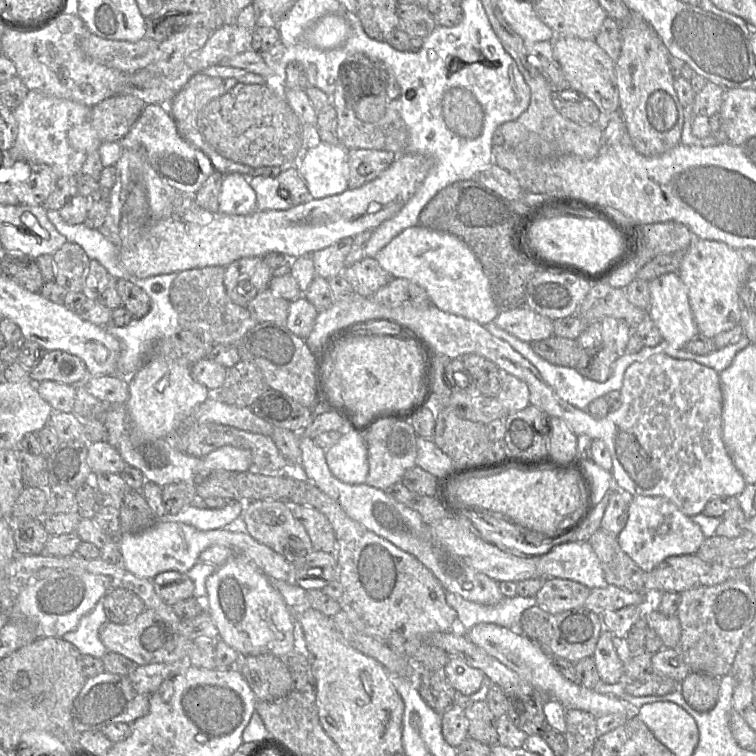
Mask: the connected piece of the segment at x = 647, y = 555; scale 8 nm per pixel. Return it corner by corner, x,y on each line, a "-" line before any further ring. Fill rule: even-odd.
633,496
627,523
617,535
620,548
645,572
652,571
670,556
696,554
705,538
691,517
662,496

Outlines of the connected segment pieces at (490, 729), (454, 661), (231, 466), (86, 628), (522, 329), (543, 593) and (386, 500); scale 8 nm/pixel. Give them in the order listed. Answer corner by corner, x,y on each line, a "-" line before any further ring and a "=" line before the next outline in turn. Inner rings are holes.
485,700
467,704
464,712
469,721
468,737
488,746
498,743
497,718
=
450,656
442,672
456,692
463,695
476,693
488,681
481,670
456,656
=
225,445
202,457
202,477
213,471
224,470
236,472
254,470
251,452
=
102,598
89,613
81,618
76,629
64,634
62,638
73,644
81,654
102,658
108,650
99,637
99,628
106,621
=
527,306
499,310
493,322
499,328
527,343
543,340
553,335
553,320
=
563,578
543,579
541,589
535,595
537,605
551,614
558,614
575,608
584,607
591,589
578,582
=
300,434
299,447
301,459
298,472
304,478
338,502
353,520
417,558
435,575
446,592
459,594
466,600
482,605
495,605
504,598
499,582
471,568
460,556
439,544
433,537
429,524
423,521
417,511
398,502
381,489
366,483
347,484
337,479
328,467
325,450
317,446
313,438

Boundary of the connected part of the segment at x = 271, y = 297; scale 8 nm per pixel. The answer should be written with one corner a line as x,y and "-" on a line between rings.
270,289
259,292
247,305
258,322
273,322
285,325
290,301
274,294

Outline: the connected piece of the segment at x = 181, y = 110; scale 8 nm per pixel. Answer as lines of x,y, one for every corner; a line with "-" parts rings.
222,64
214,65
207,68
203,72
195,73
191,75
188,79
185,79
184,82
181,83
181,87
179,88
171,103
166,107
168,108
171,116
174,119
180,135
189,144
201,150
210,159
216,171
219,171
222,174
236,172
246,176
248,179
254,176
266,176
277,178
277,176
282,171
285,171
290,166
263,166
259,168
253,168
248,165
234,162
233,160
230,160
219,154
206,141
198,127
198,115
200,111
204,108
204,106
210,101
227,93
235,85
237,85
237,83
263,85
267,84
267,80
258,74
248,72
244,69
229,67

